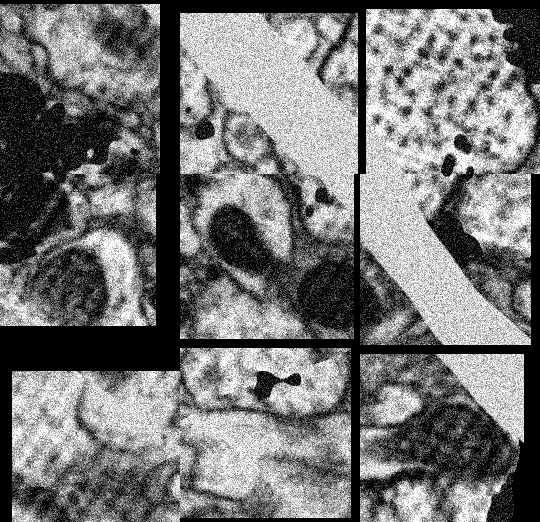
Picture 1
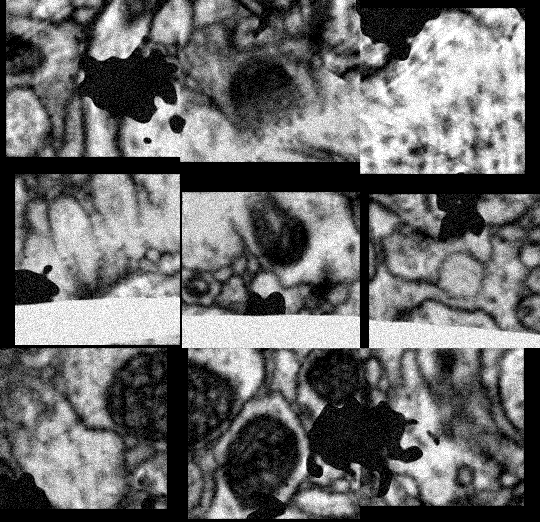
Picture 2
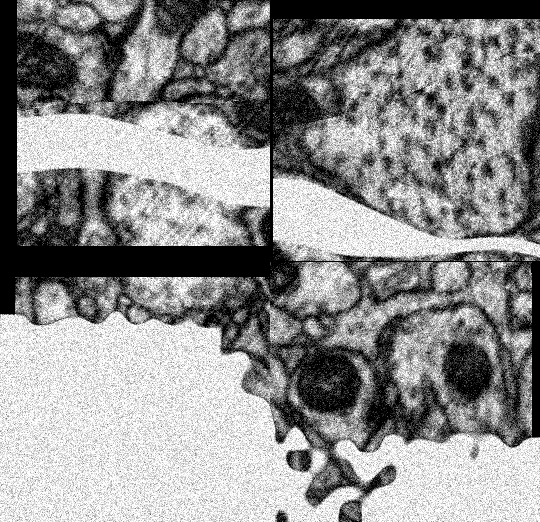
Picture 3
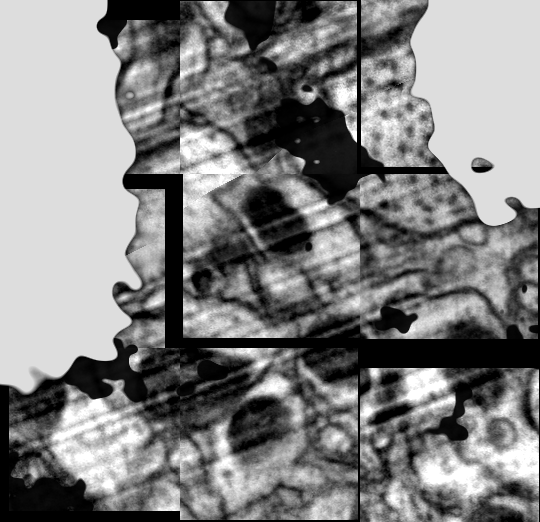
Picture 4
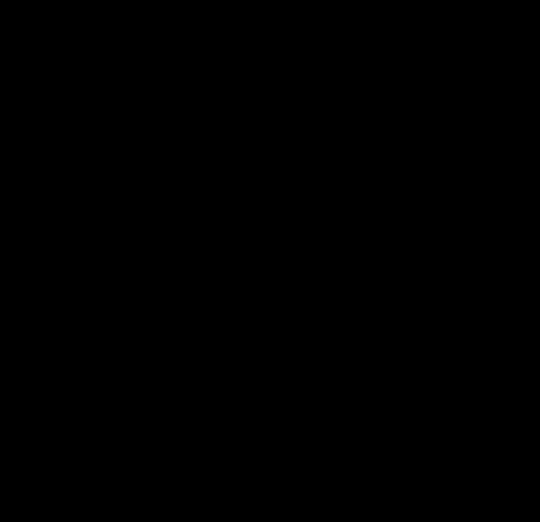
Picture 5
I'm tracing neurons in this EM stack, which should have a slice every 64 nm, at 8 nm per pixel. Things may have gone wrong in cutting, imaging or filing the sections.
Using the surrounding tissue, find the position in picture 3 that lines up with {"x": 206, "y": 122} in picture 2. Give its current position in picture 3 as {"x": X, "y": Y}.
{"x": 210, "y": 128}

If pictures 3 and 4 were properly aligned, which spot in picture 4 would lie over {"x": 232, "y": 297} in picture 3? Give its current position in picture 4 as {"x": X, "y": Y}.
{"x": 223, "y": 250}

